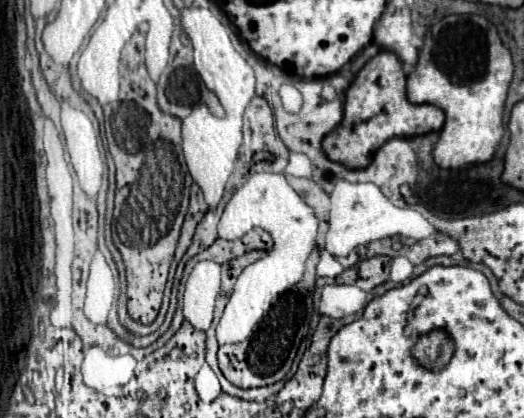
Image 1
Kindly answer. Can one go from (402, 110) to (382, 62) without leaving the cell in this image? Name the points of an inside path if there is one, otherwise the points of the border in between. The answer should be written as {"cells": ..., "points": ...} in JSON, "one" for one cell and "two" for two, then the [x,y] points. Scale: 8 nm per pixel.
{"cells":"one","points":[[394,85]]}

